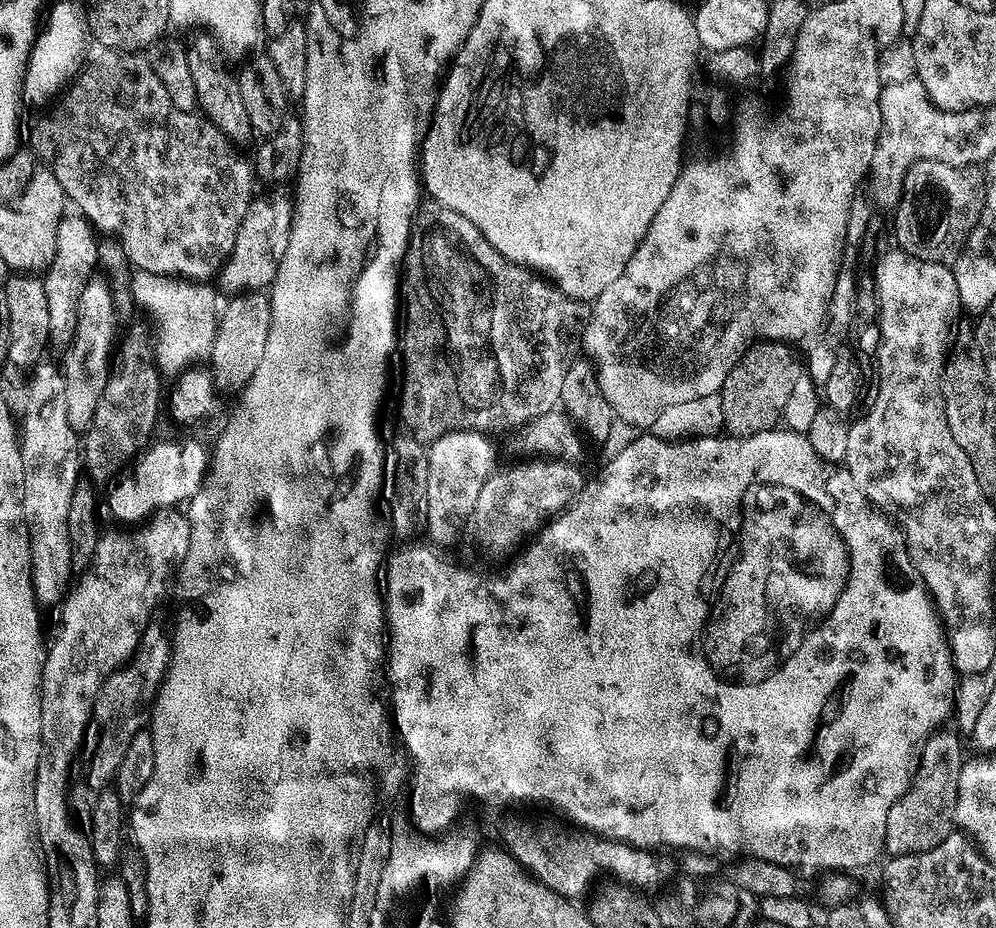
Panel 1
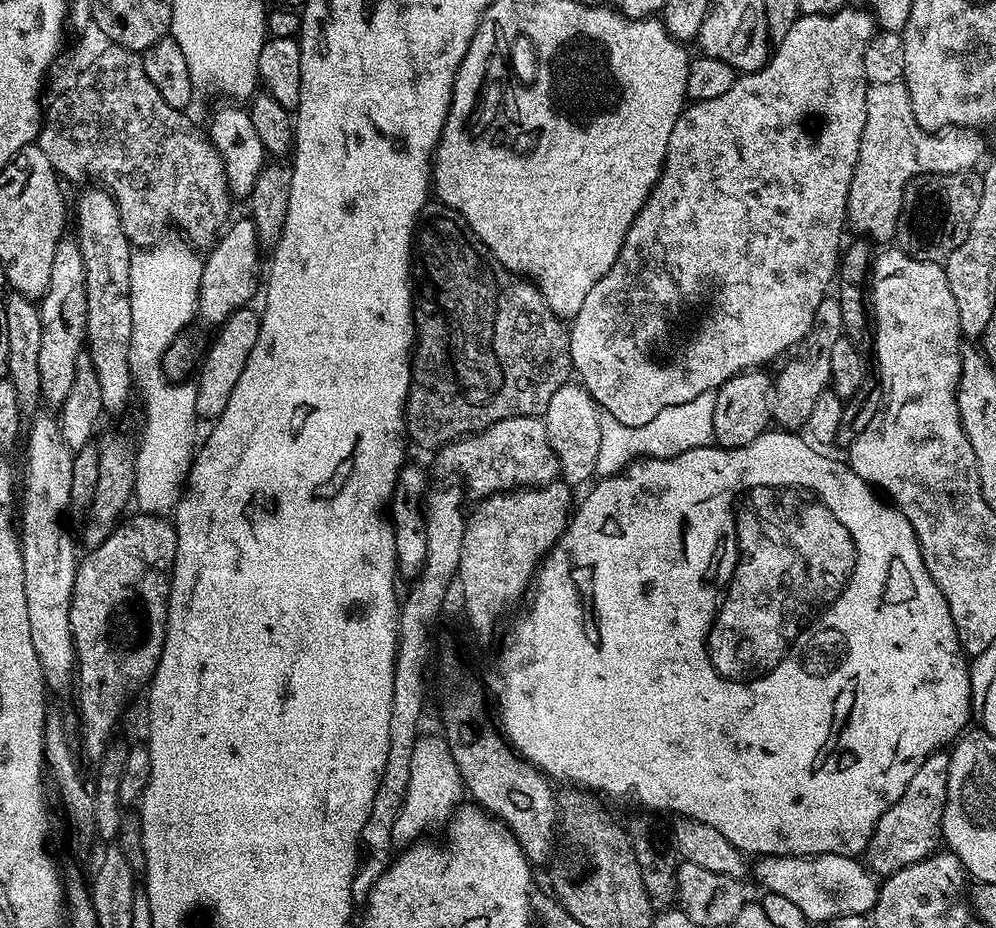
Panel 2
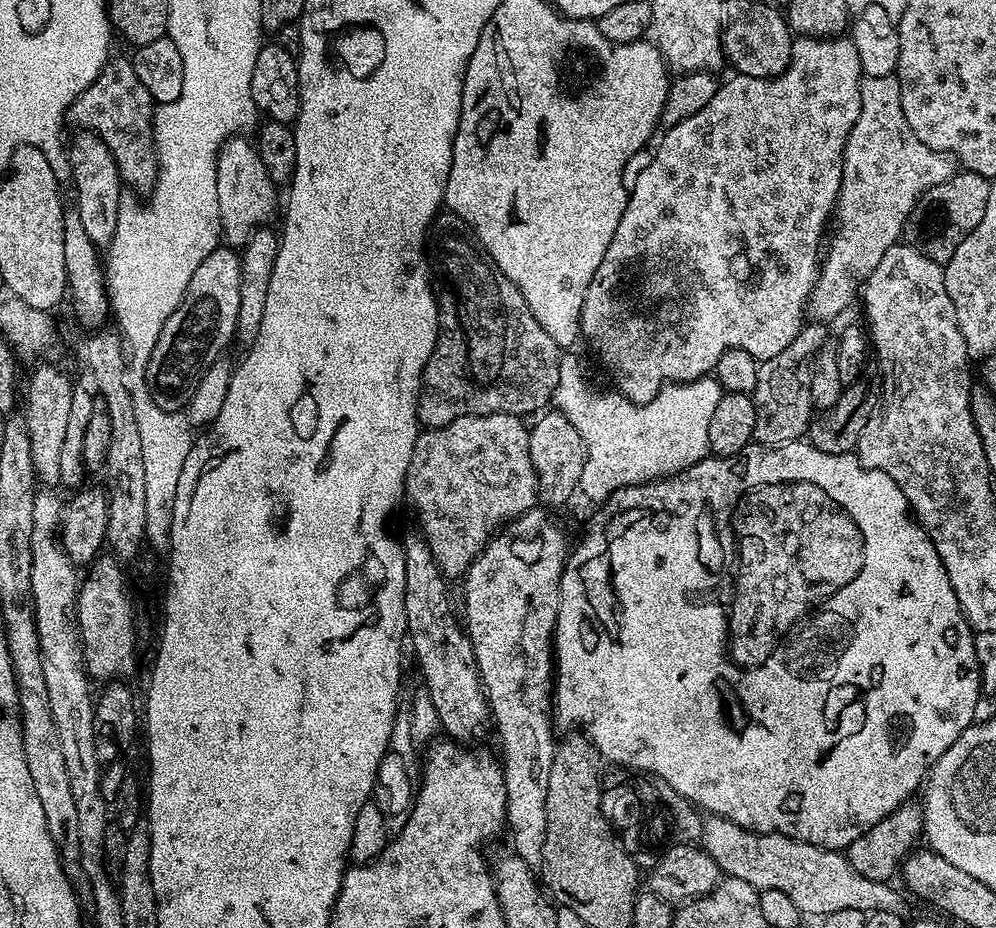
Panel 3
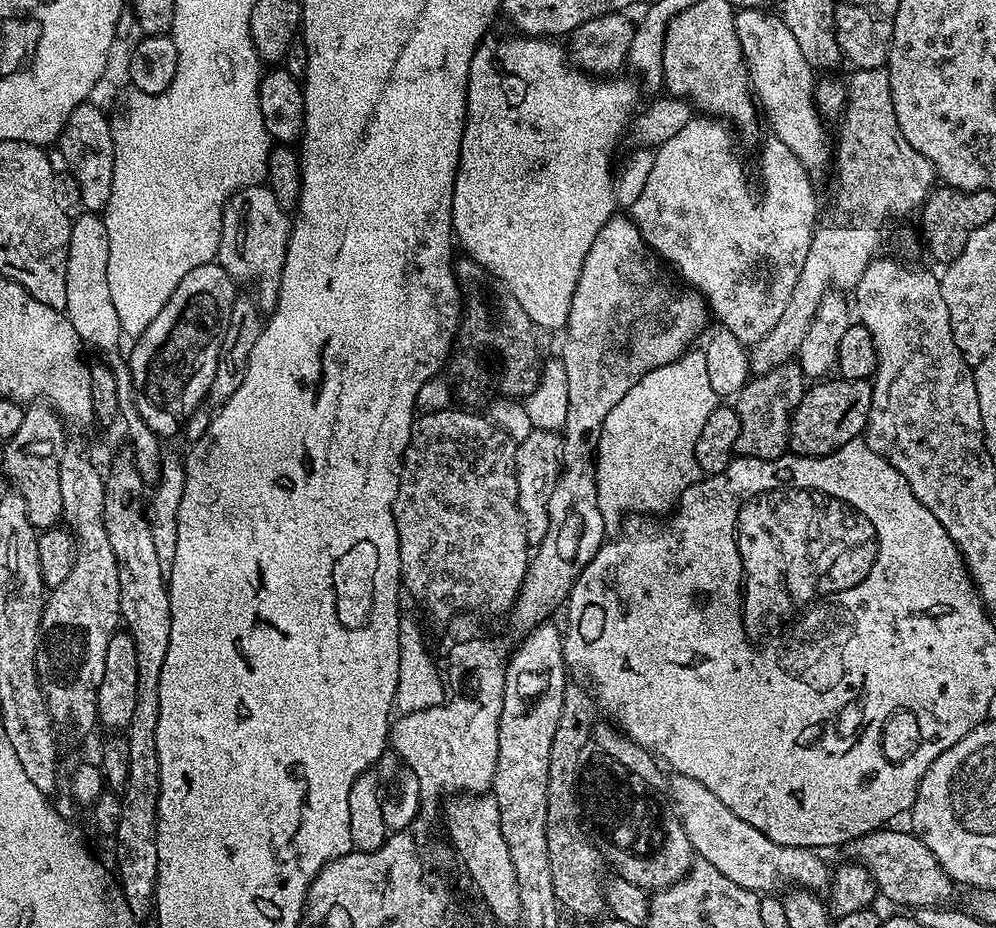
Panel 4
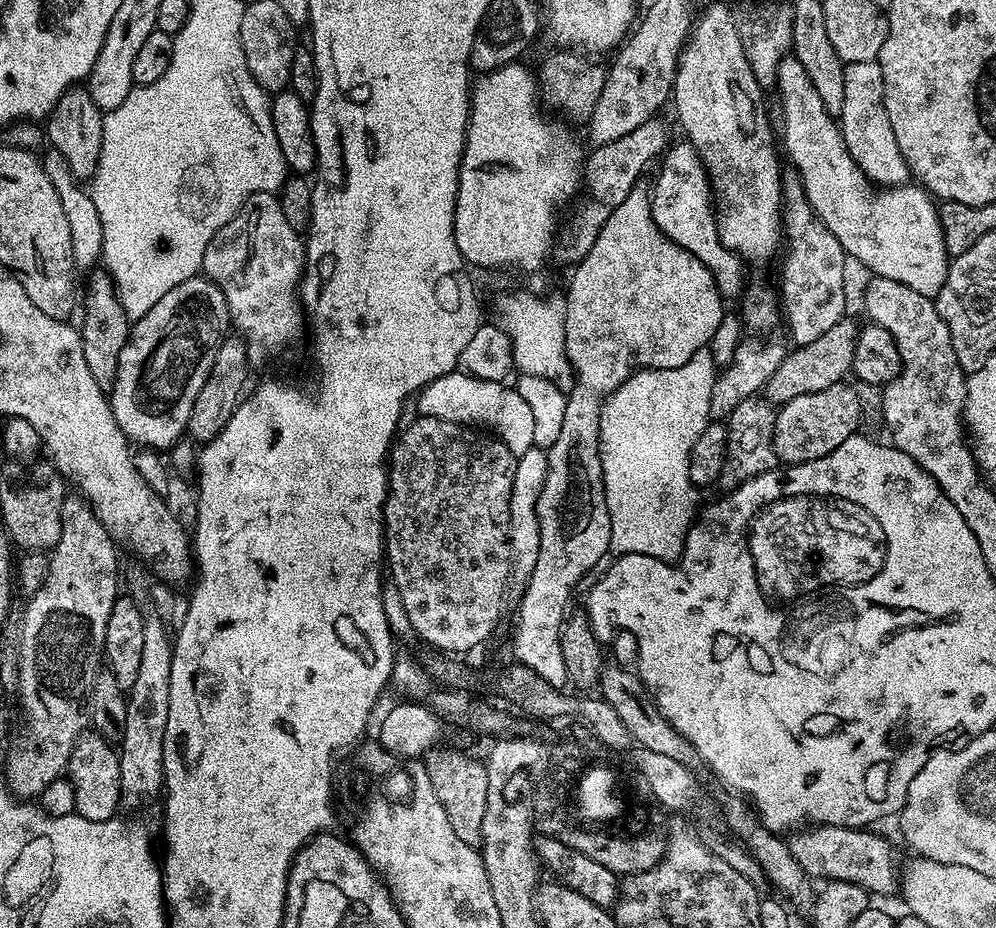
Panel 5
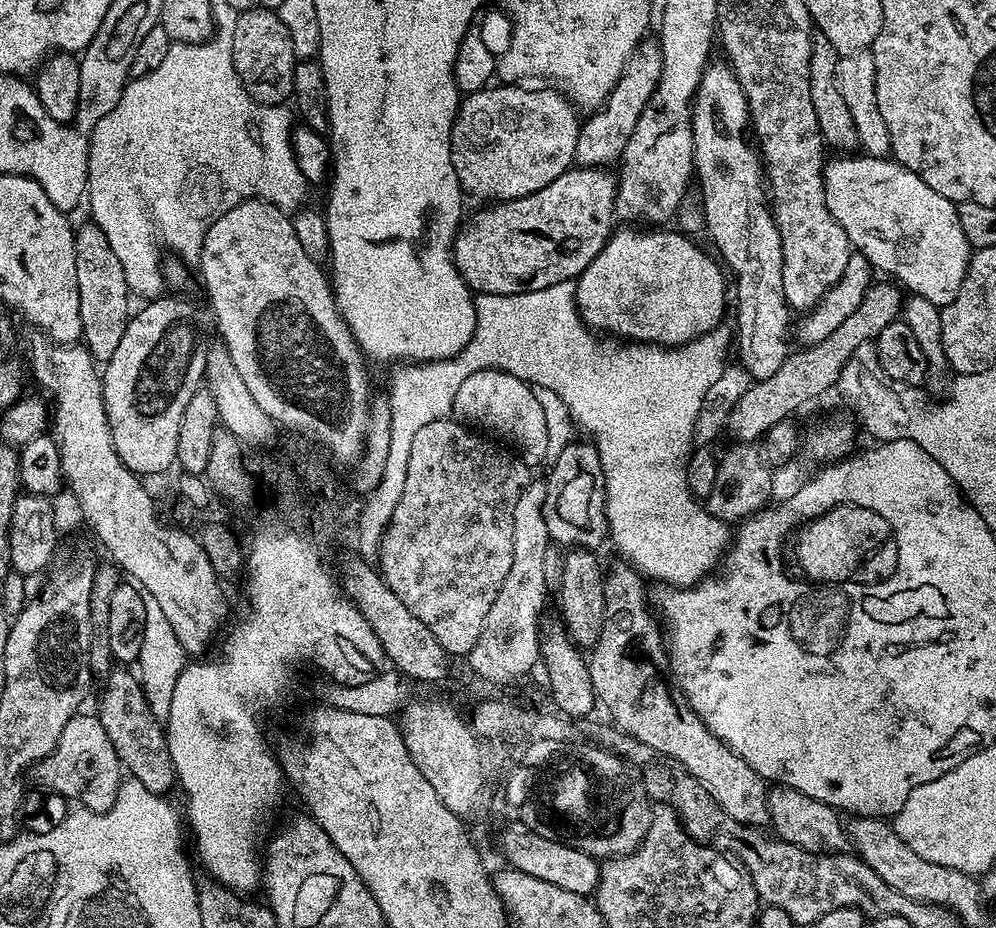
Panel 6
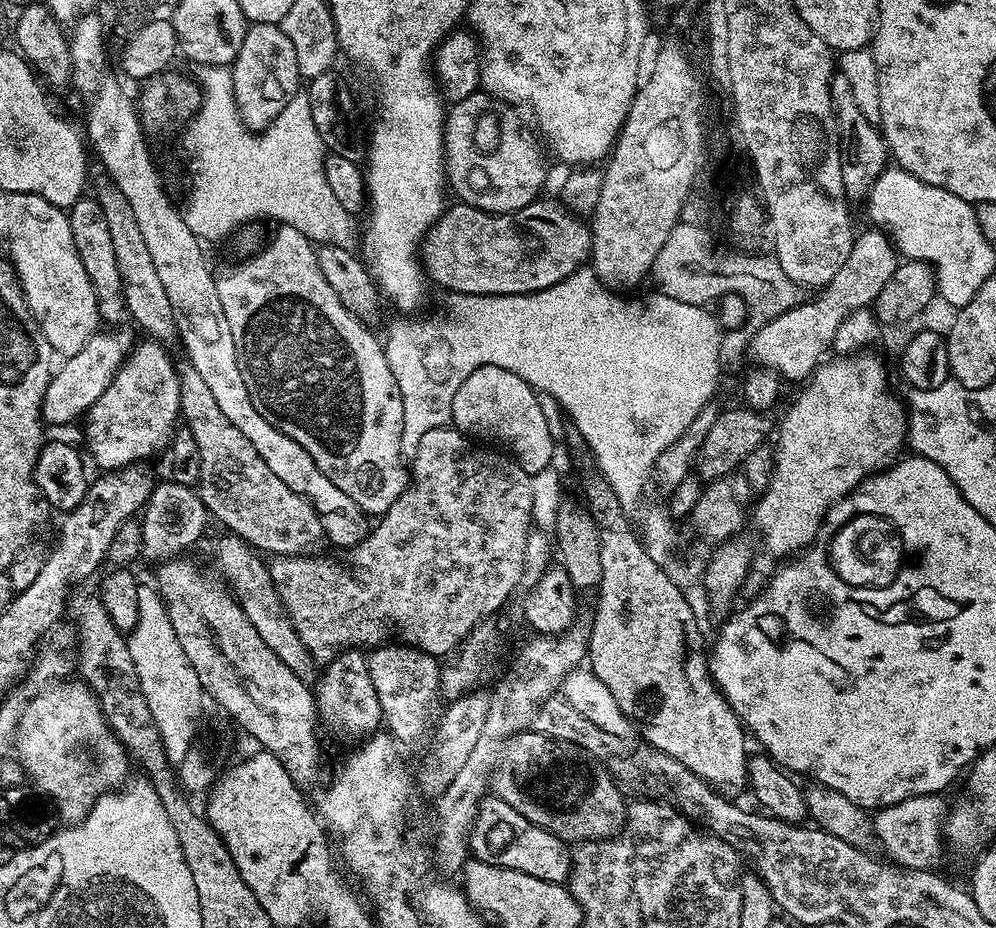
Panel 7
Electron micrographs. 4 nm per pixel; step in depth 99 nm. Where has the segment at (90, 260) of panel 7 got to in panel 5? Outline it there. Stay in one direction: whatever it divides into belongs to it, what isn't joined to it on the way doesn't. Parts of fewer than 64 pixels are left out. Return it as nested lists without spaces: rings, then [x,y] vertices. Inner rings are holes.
[[[102,268],[93,269],[89,276],[86,298],[84,300],[83,297],[82,300],[82,310],[83,308],[85,310],[84,320],[79,331],[83,339],[82,352],[94,382],[98,383],[100,389],[108,392],[111,391],[114,378],[117,376],[118,355],[128,340],[130,321],[116,296],[116,285],[112,276]]]

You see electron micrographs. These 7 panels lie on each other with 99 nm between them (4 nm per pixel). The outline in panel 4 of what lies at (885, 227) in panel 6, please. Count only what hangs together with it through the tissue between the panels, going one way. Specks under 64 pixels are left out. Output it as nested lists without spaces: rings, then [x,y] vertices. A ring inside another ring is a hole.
[[[741,7],[736,14],[736,30],[748,81],[752,84],[755,99],[762,105],[763,113],[765,110],[768,114],[771,133],[790,148],[790,154],[802,162],[809,174],[819,178],[827,168],[829,171],[833,163],[834,144],[831,139],[828,141],[825,121],[816,108],[817,77],[802,50],[798,50],[798,42],[794,34],[790,34],[790,26],[786,26],[779,15],[771,16],[760,8]]]

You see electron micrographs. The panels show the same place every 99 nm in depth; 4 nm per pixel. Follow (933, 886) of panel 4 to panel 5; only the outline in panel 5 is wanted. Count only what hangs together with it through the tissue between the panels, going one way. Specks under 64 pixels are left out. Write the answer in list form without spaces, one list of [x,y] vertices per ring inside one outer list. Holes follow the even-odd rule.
[[[817,824],[809,829],[809,832],[793,831],[786,840],[790,854],[798,858],[802,870],[806,870],[808,876],[820,882],[845,880],[862,886],[873,897],[897,895],[900,872],[898,864],[896,868],[896,852],[886,837],[879,836],[876,830],[843,828],[829,824]]]

